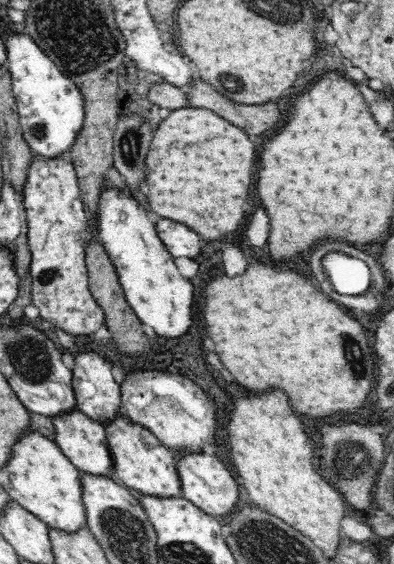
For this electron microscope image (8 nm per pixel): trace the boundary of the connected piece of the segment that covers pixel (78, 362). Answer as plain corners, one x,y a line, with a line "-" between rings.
73,351
72,353
74,355
74,365
71,368
72,385
77,409
106,427
120,412
122,400
120,384
115,381
115,376
111,372
112,363
94,351

